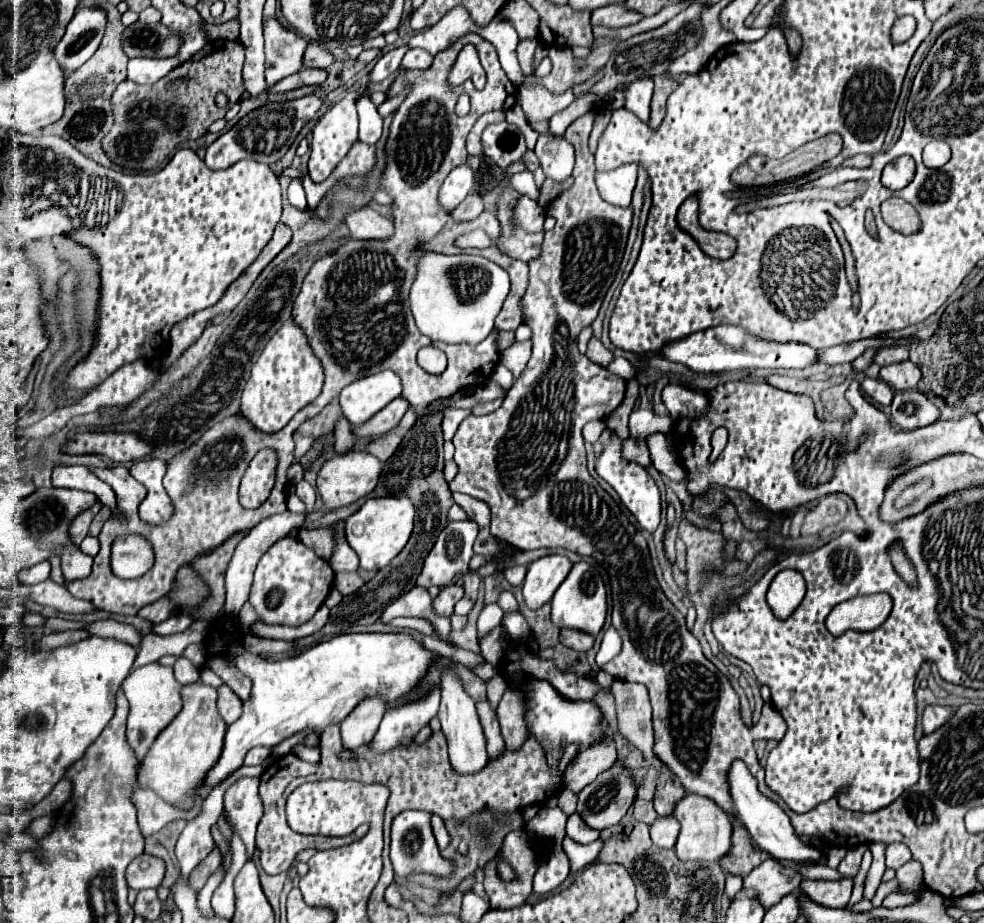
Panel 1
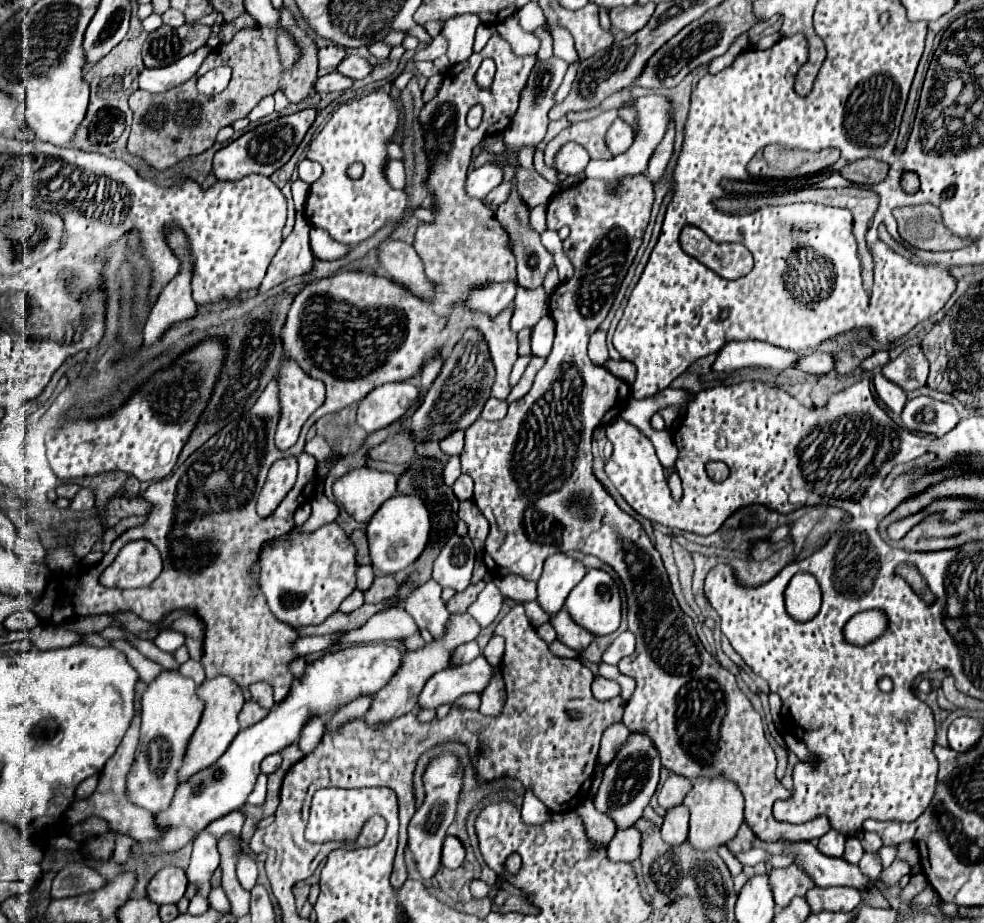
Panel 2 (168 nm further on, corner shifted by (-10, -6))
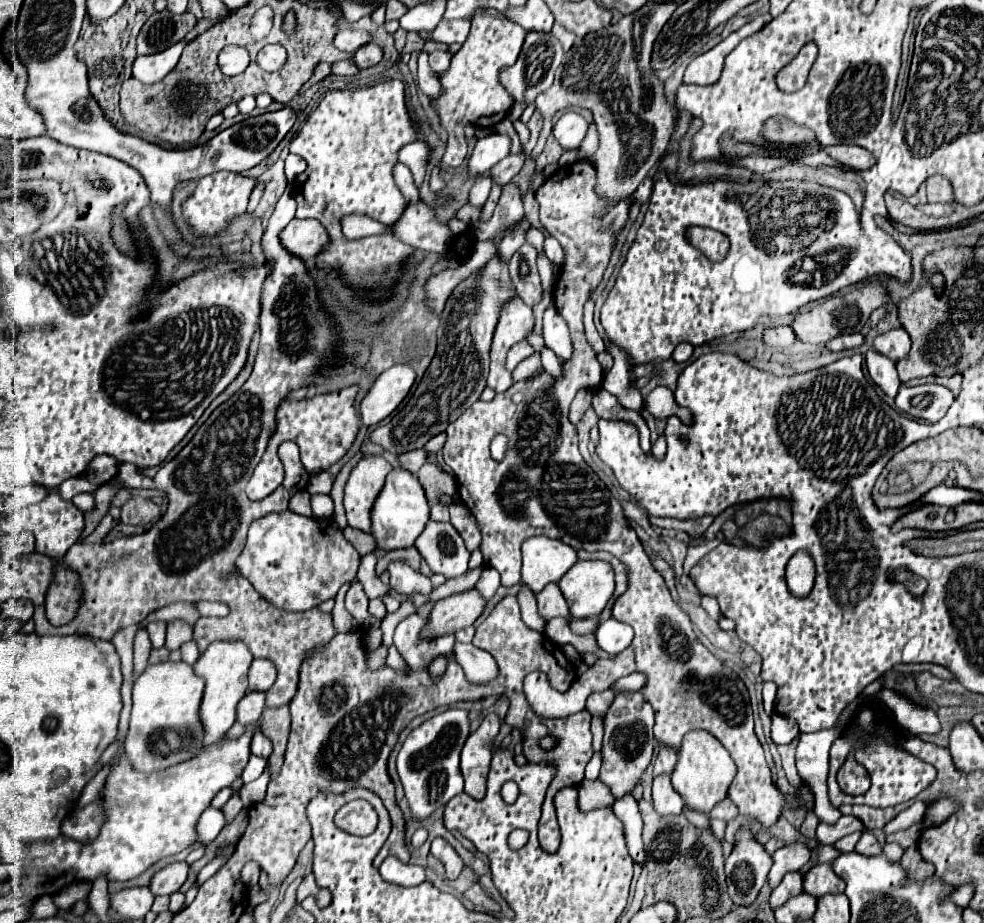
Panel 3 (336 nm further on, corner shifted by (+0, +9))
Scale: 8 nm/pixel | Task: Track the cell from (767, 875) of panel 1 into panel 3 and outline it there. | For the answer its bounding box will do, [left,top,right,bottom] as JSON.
[768,843,810,889]

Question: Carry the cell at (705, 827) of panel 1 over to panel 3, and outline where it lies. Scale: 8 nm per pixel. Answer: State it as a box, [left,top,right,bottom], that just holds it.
[672,731,736,813]

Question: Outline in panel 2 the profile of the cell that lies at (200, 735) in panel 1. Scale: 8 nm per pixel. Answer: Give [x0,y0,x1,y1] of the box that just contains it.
[178,676,244,782]

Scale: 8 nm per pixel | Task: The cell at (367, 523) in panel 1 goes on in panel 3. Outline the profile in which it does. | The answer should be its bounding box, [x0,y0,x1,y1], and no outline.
[372,469,430,551]

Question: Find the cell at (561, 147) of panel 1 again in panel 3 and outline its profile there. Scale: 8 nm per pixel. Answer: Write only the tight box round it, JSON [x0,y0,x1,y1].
[552,111,588,149]

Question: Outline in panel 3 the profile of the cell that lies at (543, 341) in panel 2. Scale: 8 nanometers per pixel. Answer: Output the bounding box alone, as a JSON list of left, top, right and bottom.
[540,347,561,381]

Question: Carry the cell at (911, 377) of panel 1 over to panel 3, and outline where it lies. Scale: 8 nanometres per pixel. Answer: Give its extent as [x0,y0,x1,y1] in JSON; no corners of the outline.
[874,327,910,361]

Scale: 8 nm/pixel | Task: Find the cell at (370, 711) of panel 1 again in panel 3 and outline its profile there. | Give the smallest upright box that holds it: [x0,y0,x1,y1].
[428,591,486,633]

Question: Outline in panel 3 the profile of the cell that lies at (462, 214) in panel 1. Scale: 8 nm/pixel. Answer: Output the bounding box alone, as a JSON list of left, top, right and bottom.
[490,151,526,185]

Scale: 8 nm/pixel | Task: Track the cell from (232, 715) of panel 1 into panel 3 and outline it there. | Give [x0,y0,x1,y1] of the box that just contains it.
[238,691,266,727]

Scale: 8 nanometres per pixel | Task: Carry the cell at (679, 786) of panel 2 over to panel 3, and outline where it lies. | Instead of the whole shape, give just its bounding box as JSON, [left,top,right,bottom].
[654,745,678,775]

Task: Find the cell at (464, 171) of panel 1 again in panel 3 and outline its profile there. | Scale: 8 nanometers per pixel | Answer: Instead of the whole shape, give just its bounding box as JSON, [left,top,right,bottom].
[468,133,510,177]

